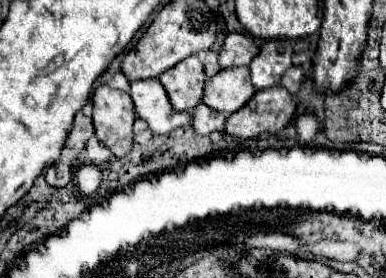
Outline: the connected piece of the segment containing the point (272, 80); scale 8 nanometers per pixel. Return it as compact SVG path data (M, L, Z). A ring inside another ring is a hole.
M281 39L267 41L261 47L259 55L249 65L253 85L257 89L279 85L283 73L293 65L291 55L293 55L293 49L287 41L281 41Z

